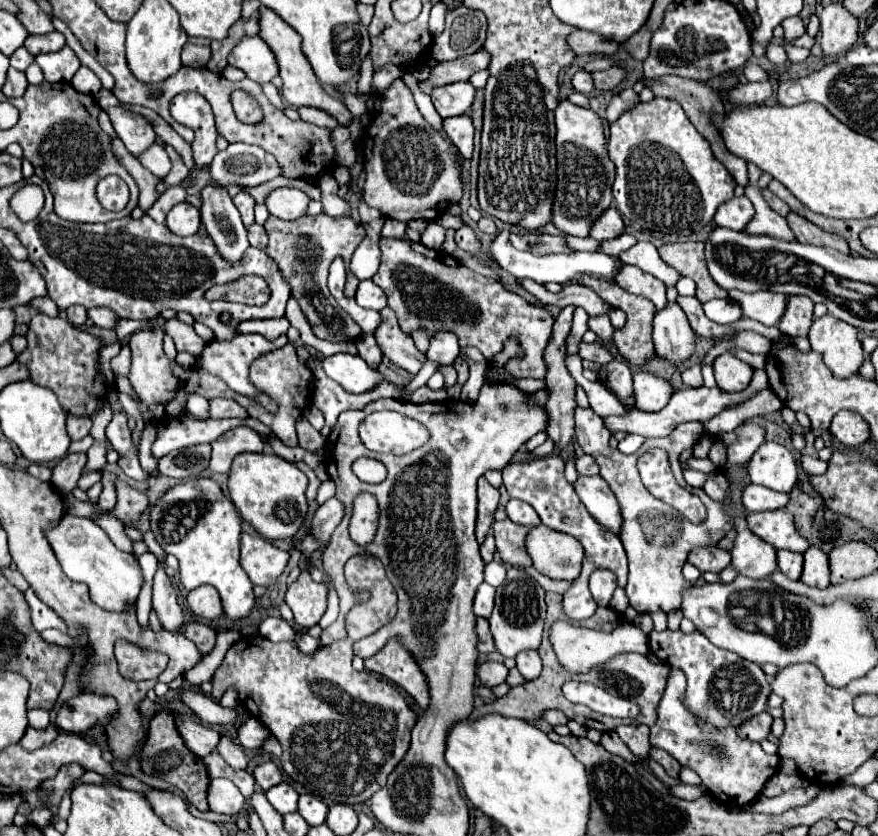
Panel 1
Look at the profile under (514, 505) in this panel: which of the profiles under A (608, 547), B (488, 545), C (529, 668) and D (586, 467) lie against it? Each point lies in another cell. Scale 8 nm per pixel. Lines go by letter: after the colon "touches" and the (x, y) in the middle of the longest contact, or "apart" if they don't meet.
A: touches (530, 506)
B: apart
C: apart
D: apart

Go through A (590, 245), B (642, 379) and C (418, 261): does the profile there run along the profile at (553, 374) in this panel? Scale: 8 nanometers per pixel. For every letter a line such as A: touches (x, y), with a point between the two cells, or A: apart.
A: apart
B: apart
C: touches (544, 349)

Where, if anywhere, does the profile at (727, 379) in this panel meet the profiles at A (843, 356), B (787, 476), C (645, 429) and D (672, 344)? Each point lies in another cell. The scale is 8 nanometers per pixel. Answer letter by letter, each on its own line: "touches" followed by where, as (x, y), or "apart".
A: apart
B: apart
C: touches (738, 391)
D: apart

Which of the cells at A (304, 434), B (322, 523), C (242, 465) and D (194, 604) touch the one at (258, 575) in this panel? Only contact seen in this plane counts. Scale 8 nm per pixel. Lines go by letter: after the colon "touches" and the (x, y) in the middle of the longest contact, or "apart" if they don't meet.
A: apart
B: apart
C: touches (266, 538)
D: apart

